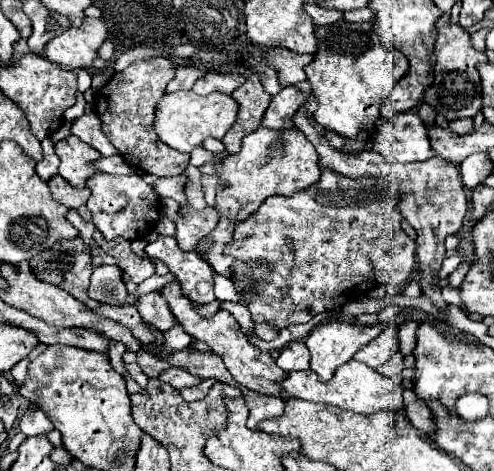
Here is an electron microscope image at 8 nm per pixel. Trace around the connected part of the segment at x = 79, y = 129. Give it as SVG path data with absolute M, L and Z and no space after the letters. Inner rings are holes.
M84 113L82 117L72 121L72 135L76 135L78 139L82 139L84 143L92 145L94 149L100 151L100 155L108 157L118 153L110 141L106 139L106 135L100 131L100 119L96 113Z

